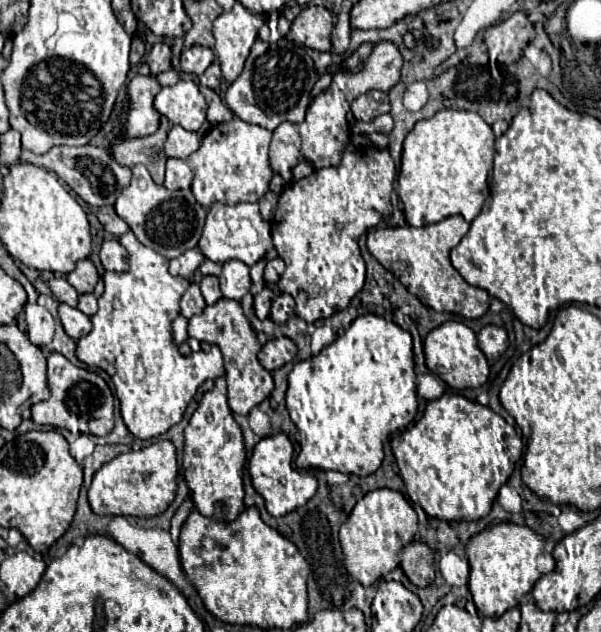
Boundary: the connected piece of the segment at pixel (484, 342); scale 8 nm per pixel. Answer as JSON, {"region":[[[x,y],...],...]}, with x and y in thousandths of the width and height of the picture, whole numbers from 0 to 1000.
{"region":[[[805,516],[795,528],[795,547],[815,570],[832,566],[832,560],[842,554],[842,541],[845,528],[832,516]]]}

